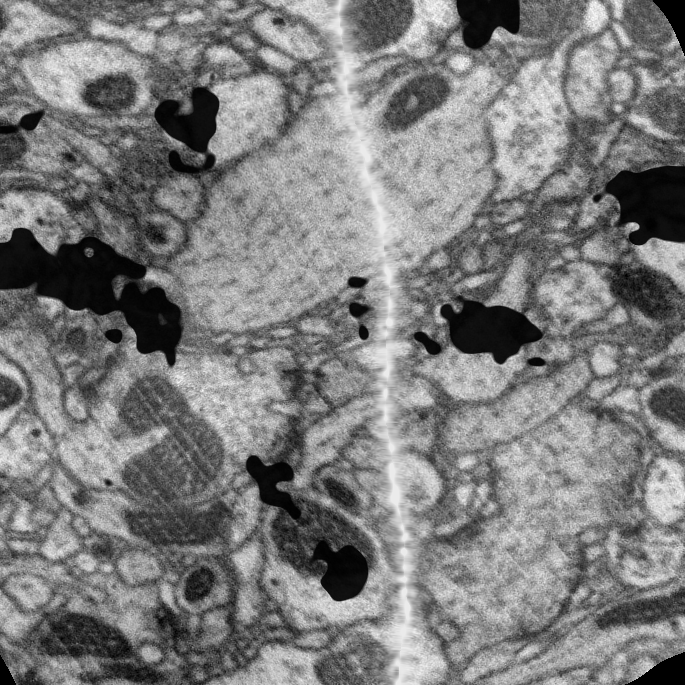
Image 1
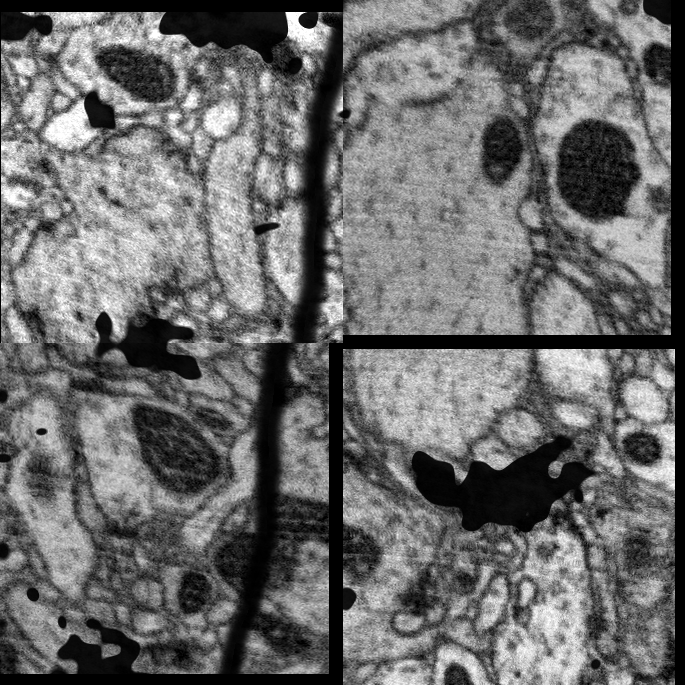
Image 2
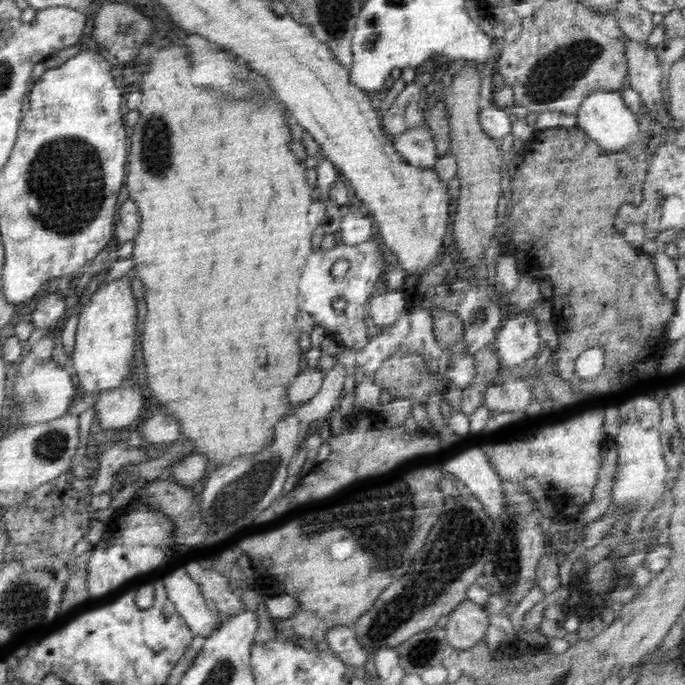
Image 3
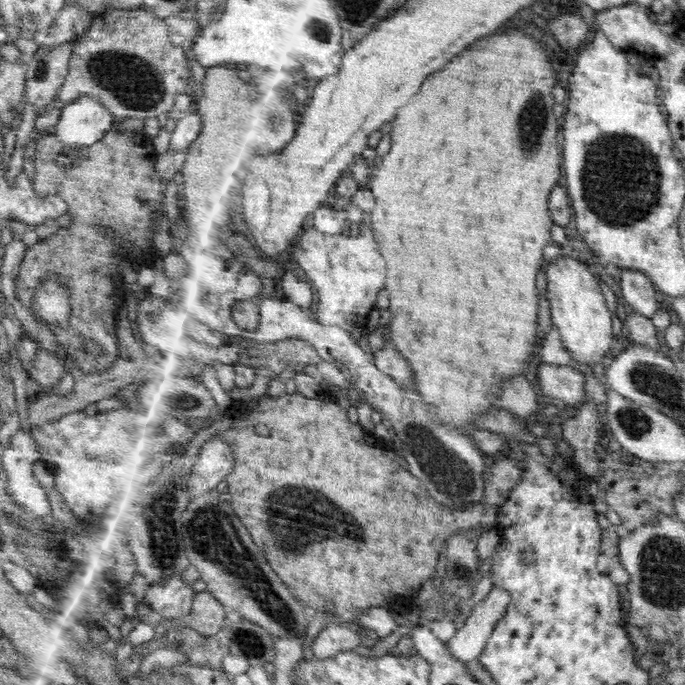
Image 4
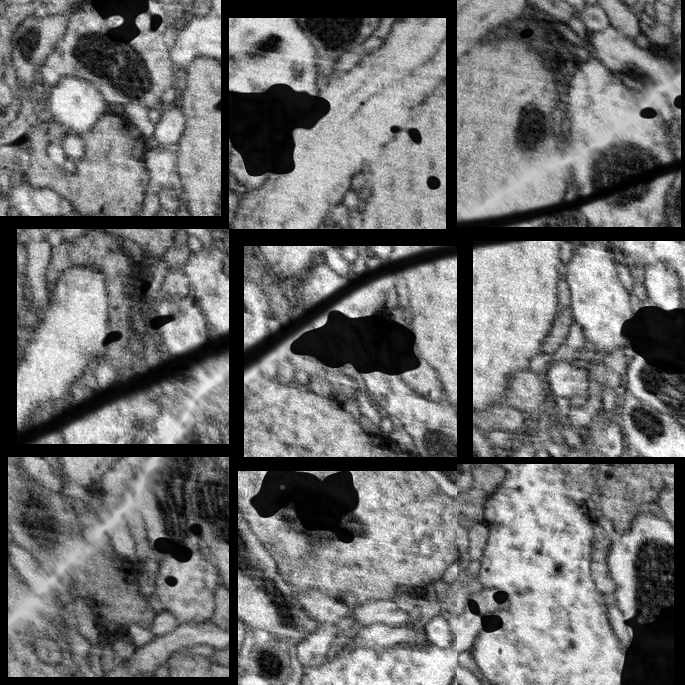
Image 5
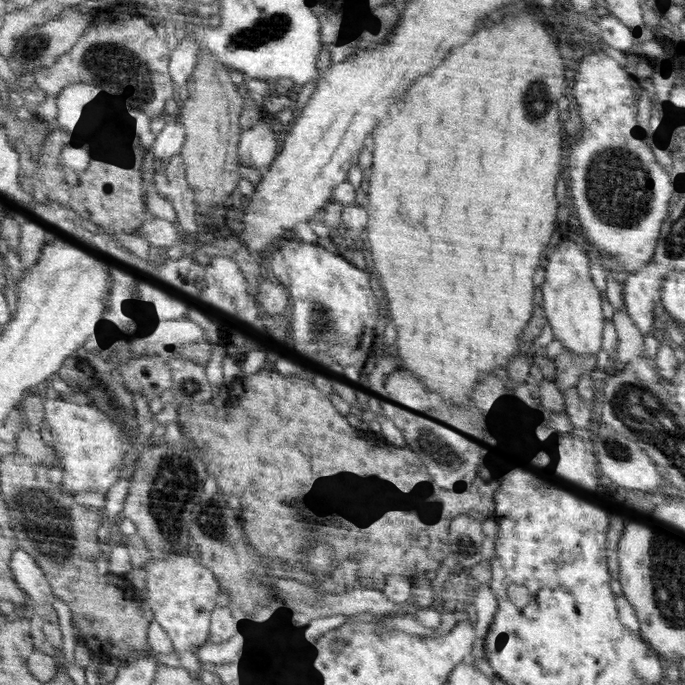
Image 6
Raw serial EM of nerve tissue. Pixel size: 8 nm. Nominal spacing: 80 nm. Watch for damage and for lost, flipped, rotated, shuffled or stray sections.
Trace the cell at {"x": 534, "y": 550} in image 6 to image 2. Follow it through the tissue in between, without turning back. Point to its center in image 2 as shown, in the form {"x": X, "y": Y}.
{"x": 556, "y": 652}

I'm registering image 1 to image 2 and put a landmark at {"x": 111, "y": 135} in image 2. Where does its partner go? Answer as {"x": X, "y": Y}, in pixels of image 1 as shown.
{"x": 642, "y": 459}

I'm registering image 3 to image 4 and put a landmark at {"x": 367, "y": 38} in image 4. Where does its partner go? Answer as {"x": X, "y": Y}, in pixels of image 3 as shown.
{"x": 325, "y": 45}

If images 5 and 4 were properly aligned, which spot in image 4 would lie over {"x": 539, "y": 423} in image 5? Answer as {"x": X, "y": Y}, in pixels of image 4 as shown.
{"x": 519, "y": 421}

